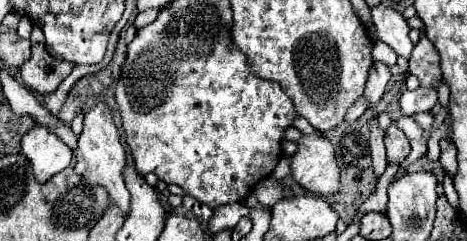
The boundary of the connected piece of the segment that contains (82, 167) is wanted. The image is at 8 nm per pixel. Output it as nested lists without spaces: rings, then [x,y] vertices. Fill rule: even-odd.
[[[98,101],[84,115],[84,129],[82,129],[82,135],[78,137],[78,149],[76,149],[74,169],[88,183],[106,187],[106,191],[110,195],[110,201],[118,205],[118,209],[120,209],[122,215],[128,213],[128,205],[130,205],[130,193],[128,193],[128,189],[124,185],[124,179],[122,179],[124,161],[126,161],[126,151],[120,145],[120,135],[118,135],[118,129],[114,125],[112,111],[110,111],[110,107],[104,101]]]

